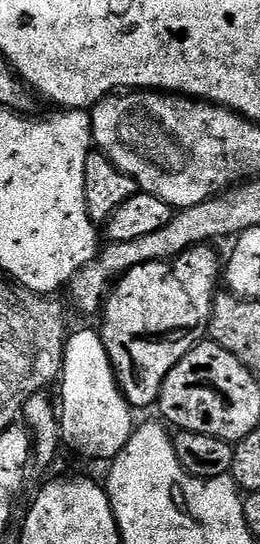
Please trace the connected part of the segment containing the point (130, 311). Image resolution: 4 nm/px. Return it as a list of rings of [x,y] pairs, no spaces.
[[[209,244],[193,246],[168,262],[148,262],[136,266],[121,275],[112,287],[103,306],[105,319],[99,325],[99,333],[113,365],[117,387],[124,392],[130,406],[140,408],[149,406],[152,402],[154,405],[160,399],[161,386],[171,368],[175,368],[175,364],[179,364],[179,360],[183,360],[183,356],[192,352],[194,346],[206,337],[213,299],[219,290],[217,282],[219,286],[219,279],[223,274],[222,259],[217,259],[213,248]]]

